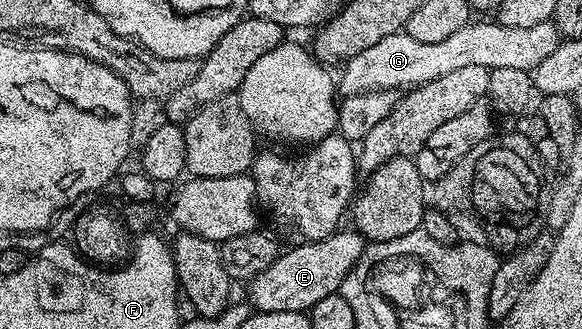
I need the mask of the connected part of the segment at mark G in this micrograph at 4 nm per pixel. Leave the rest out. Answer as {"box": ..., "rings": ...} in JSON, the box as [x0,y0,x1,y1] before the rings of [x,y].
{"box":[338,20,561,96],"rings":[[[469,20],[466,28],[453,32],[439,44],[422,44],[414,40],[414,36],[401,32],[386,36],[386,40],[378,40],[374,48],[366,48],[366,52],[358,52],[358,56],[343,63],[341,70],[344,71],[338,74],[338,90],[344,96],[361,94],[367,90],[399,91],[400,86],[421,86],[430,80],[438,80],[438,76],[446,76],[467,66],[481,66],[489,71],[514,68],[531,72],[538,64],[542,64],[542,60],[546,60],[546,56],[550,56],[550,52],[554,52],[554,48],[560,46],[561,41],[556,24],[551,20],[533,24],[530,28],[504,26],[499,20]]]}

